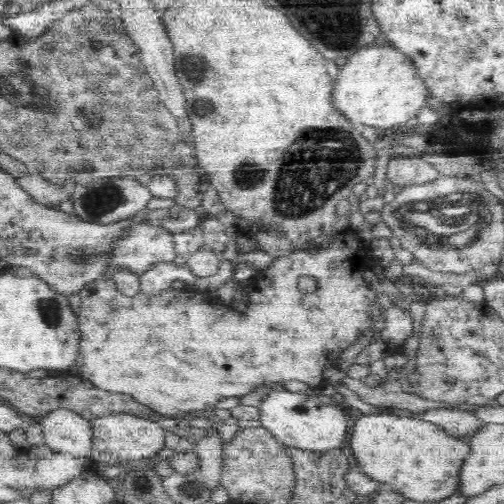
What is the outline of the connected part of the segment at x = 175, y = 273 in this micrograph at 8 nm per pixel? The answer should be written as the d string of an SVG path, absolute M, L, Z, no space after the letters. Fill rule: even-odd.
M174 262L152 264L150 270L140 275L140 290L144 294L156 296L171 288L176 280L192 284L192 271L187 266L179 266Z

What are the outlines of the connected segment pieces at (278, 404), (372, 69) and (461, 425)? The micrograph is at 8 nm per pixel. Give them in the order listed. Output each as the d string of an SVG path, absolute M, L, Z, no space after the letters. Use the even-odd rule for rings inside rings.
M285 388L281 391L271 391L257 404L260 411L258 424L270 431L270 434L288 447L312 451L328 451L339 448L348 434L348 415L345 406L323 404L316 396L305 393L294 393Z
M386 41L360 48L359 52L348 58L348 61L340 69L338 80L334 84L332 106L338 108L350 122L374 127L379 133L384 134L384 128L392 128L392 126L398 126L408 120L414 120L414 124L416 124L415 119L421 108L426 106L426 99L429 95L426 85L416 73L415 64L404 53L400 53L392 47L390 42Z
M440 408L440 410L426 410L426 412L414 412L414 418L437 424L440 428L443 428L450 436L469 439L473 433L478 432L482 426L486 423L476 415L473 411L462 411L459 409L446 410L446 408Z

